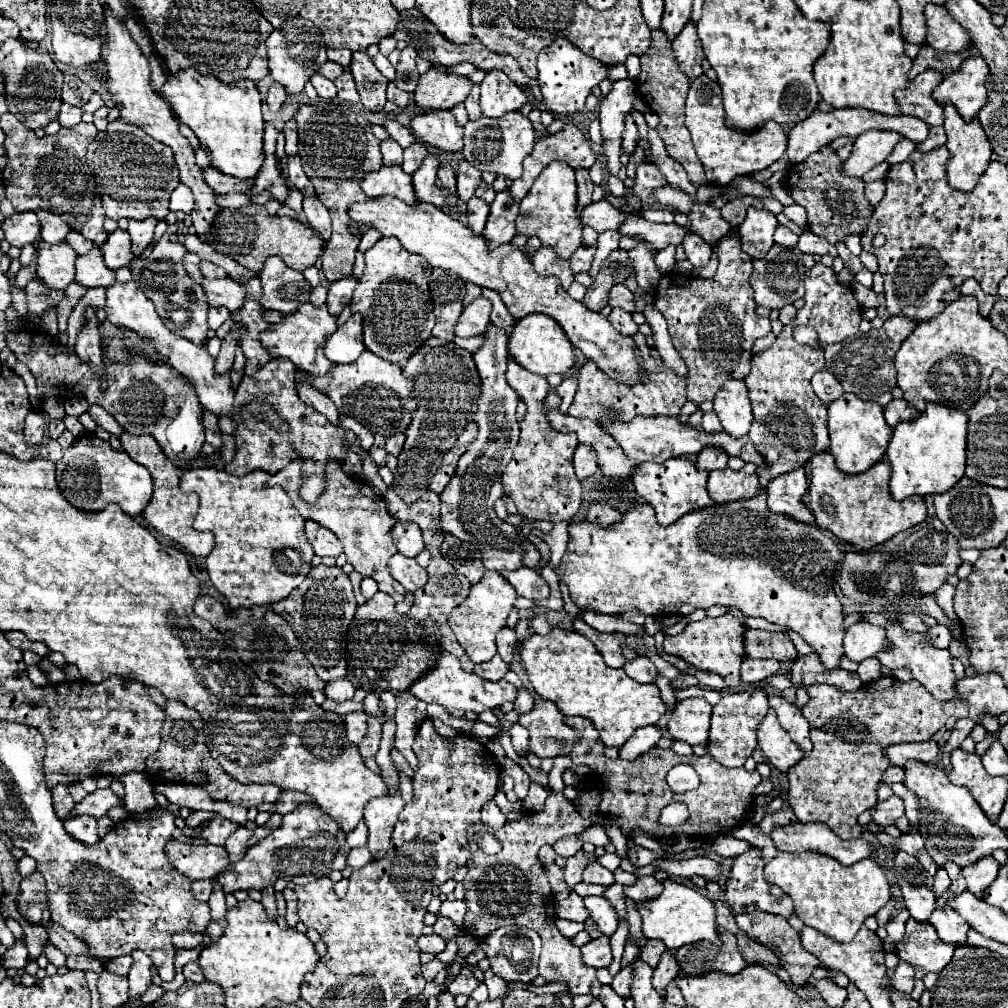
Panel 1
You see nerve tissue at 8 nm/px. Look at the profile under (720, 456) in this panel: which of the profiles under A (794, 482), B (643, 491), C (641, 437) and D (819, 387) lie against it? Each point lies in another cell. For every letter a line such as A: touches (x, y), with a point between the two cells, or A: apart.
A: apart
B: touches (699, 468)
C: touches (717, 447)
D: apart

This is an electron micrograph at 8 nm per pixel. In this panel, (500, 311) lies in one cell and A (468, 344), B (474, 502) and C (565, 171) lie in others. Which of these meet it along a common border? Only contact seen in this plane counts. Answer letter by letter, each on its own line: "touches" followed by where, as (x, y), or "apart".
A: apart
B: touches (498, 327)
C: apart

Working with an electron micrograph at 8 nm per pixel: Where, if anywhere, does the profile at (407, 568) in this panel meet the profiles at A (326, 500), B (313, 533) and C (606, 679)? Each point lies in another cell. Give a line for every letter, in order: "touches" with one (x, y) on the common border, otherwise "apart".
A: touches (394, 577)
B: apart
C: apart

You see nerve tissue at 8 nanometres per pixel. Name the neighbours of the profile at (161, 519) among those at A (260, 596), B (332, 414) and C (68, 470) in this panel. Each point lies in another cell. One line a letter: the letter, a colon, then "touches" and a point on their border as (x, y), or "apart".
A: touches (196, 513)
B: apart
C: touches (147, 471)

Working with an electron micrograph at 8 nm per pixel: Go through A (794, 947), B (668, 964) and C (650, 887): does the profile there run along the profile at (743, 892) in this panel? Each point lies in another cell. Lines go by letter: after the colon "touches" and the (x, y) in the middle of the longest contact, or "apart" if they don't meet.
A: touches (763, 911)
B: apart
C: apart

